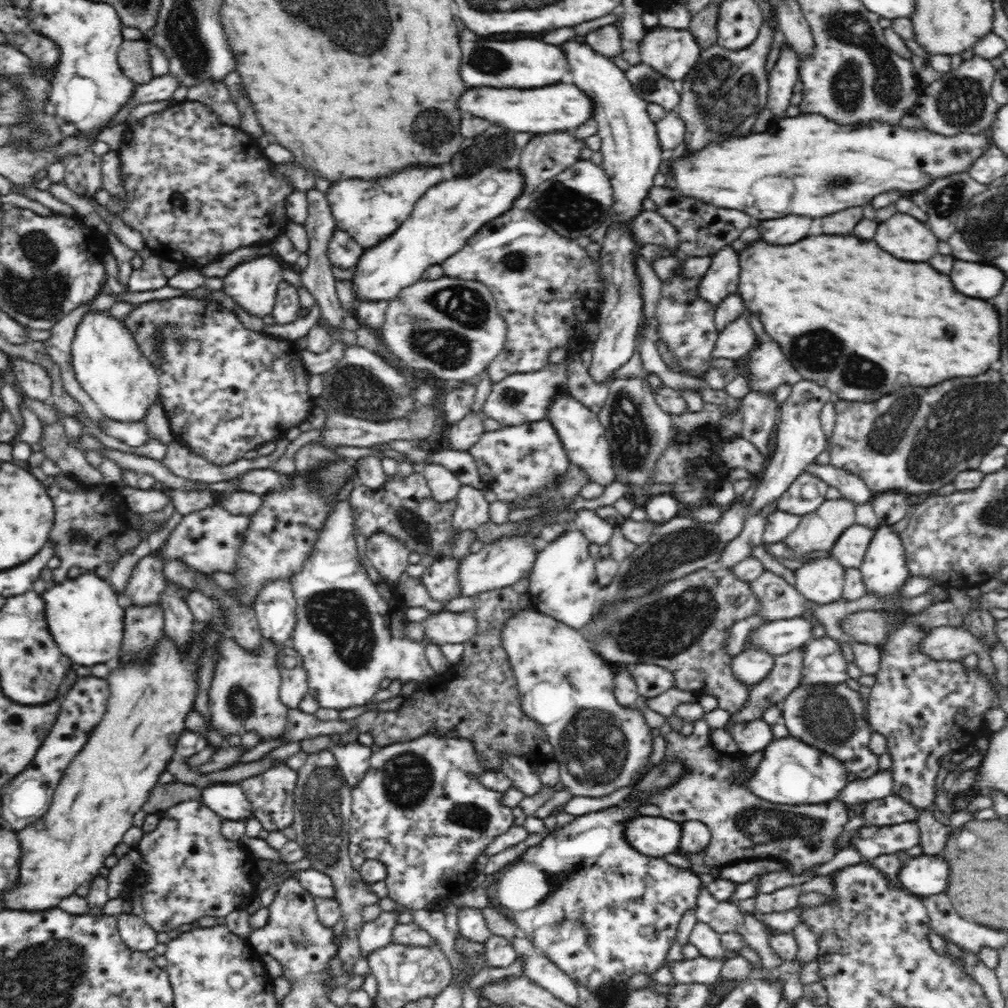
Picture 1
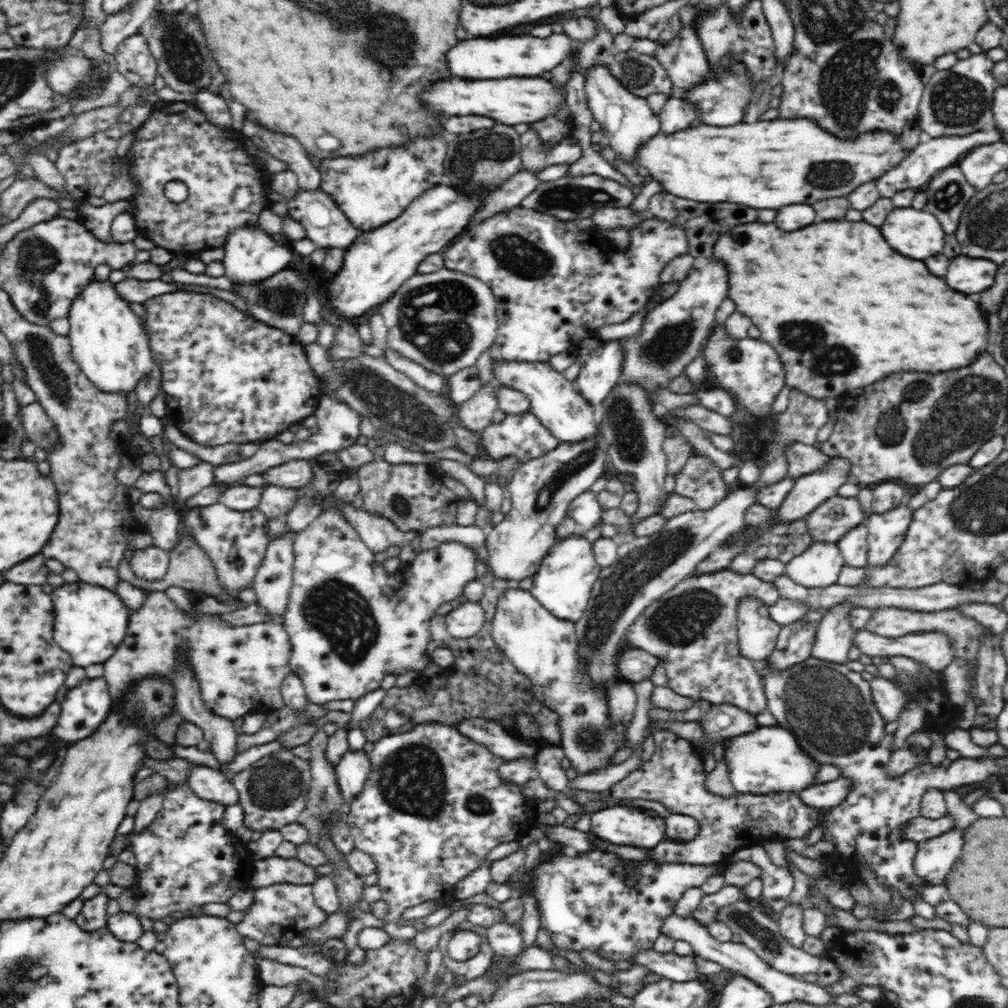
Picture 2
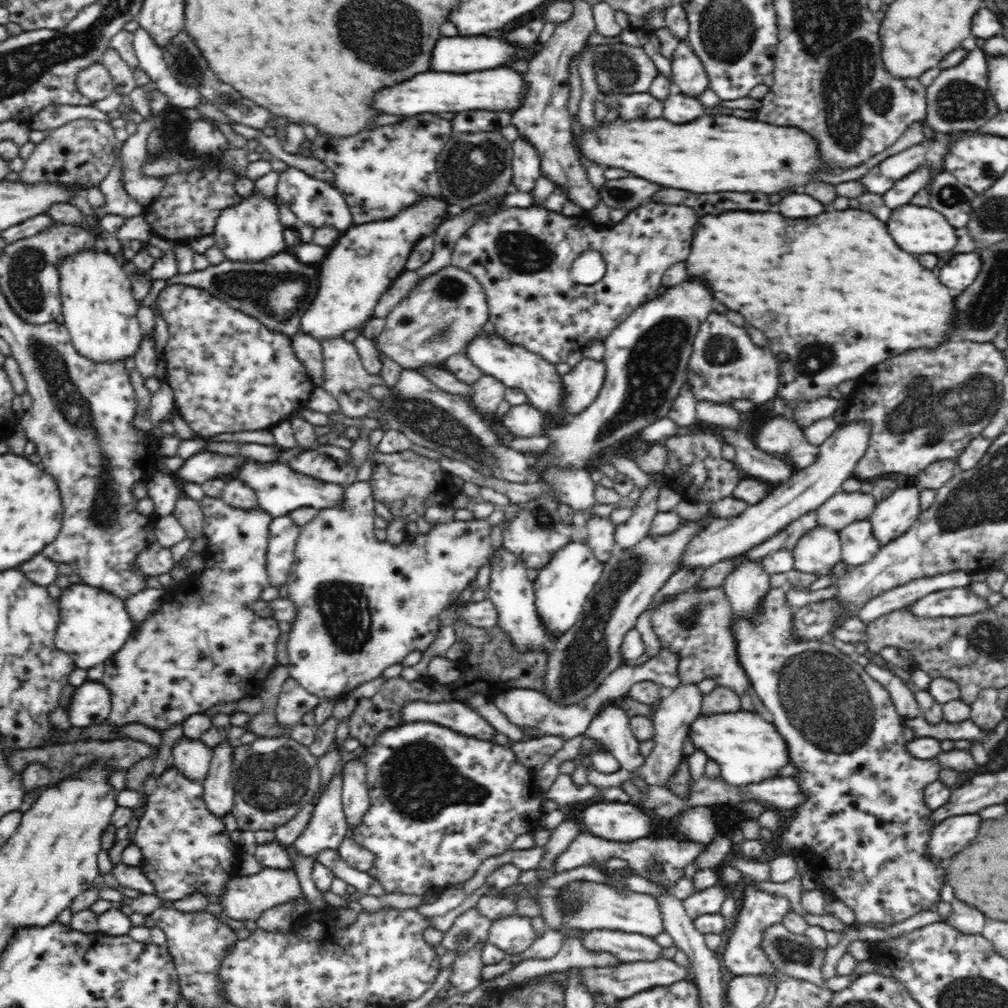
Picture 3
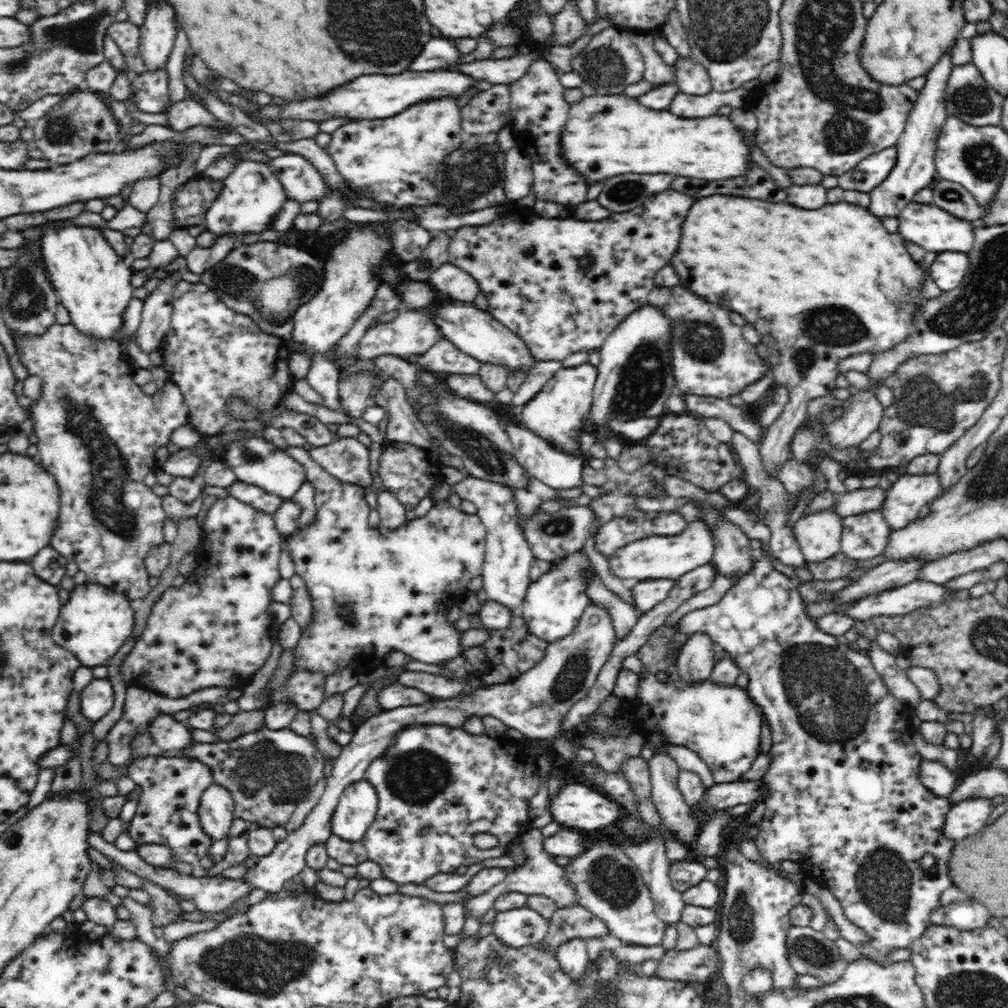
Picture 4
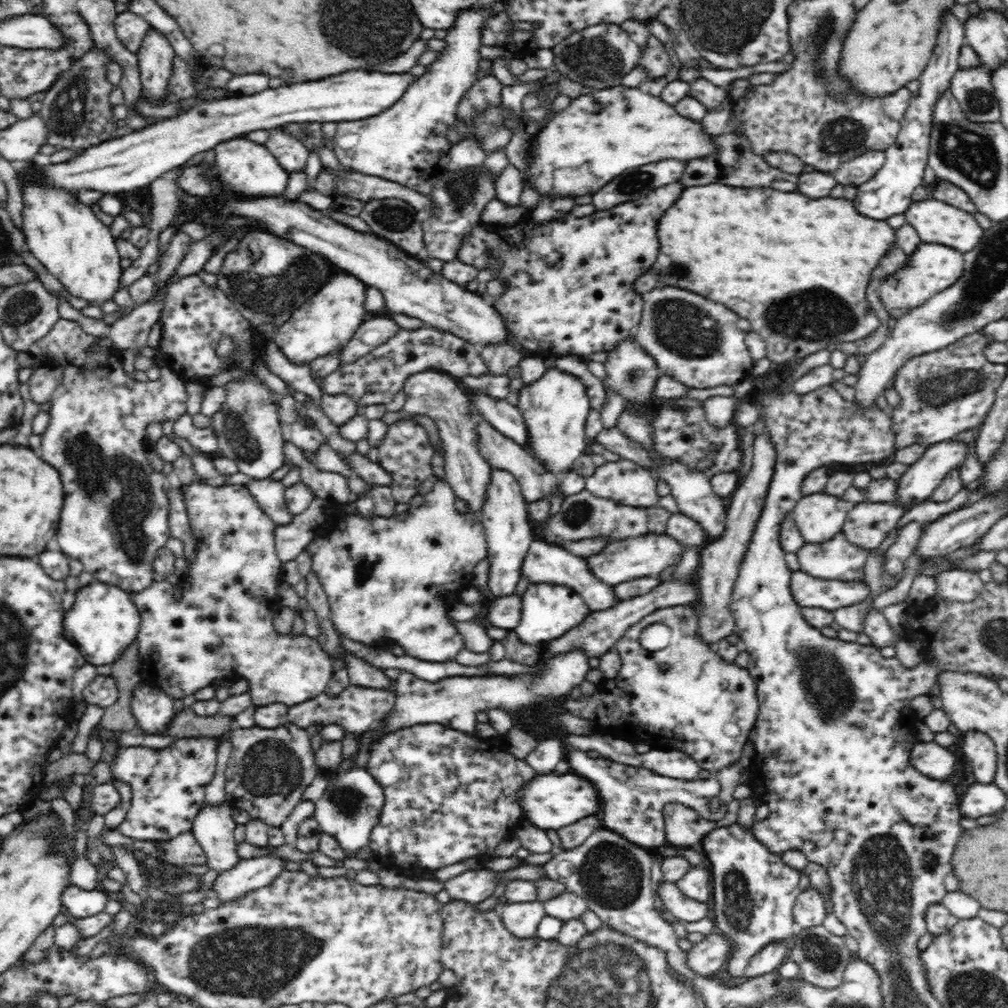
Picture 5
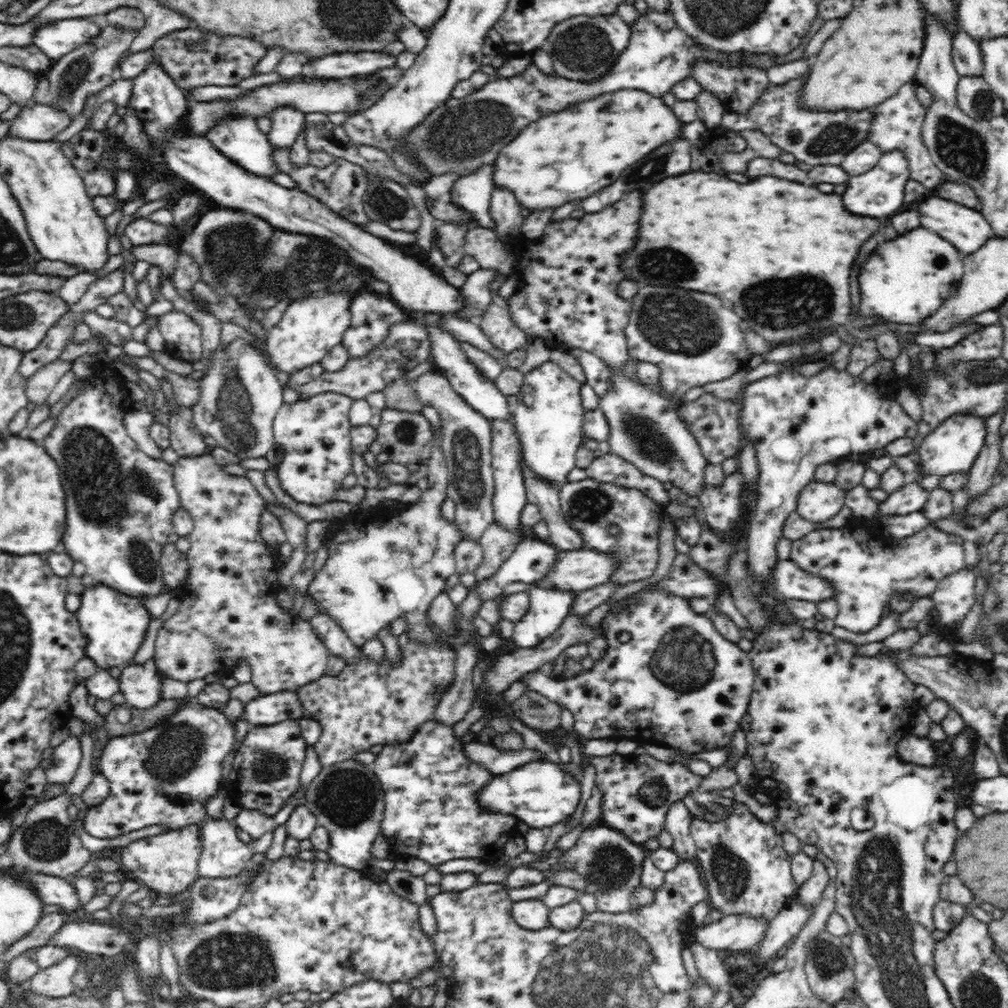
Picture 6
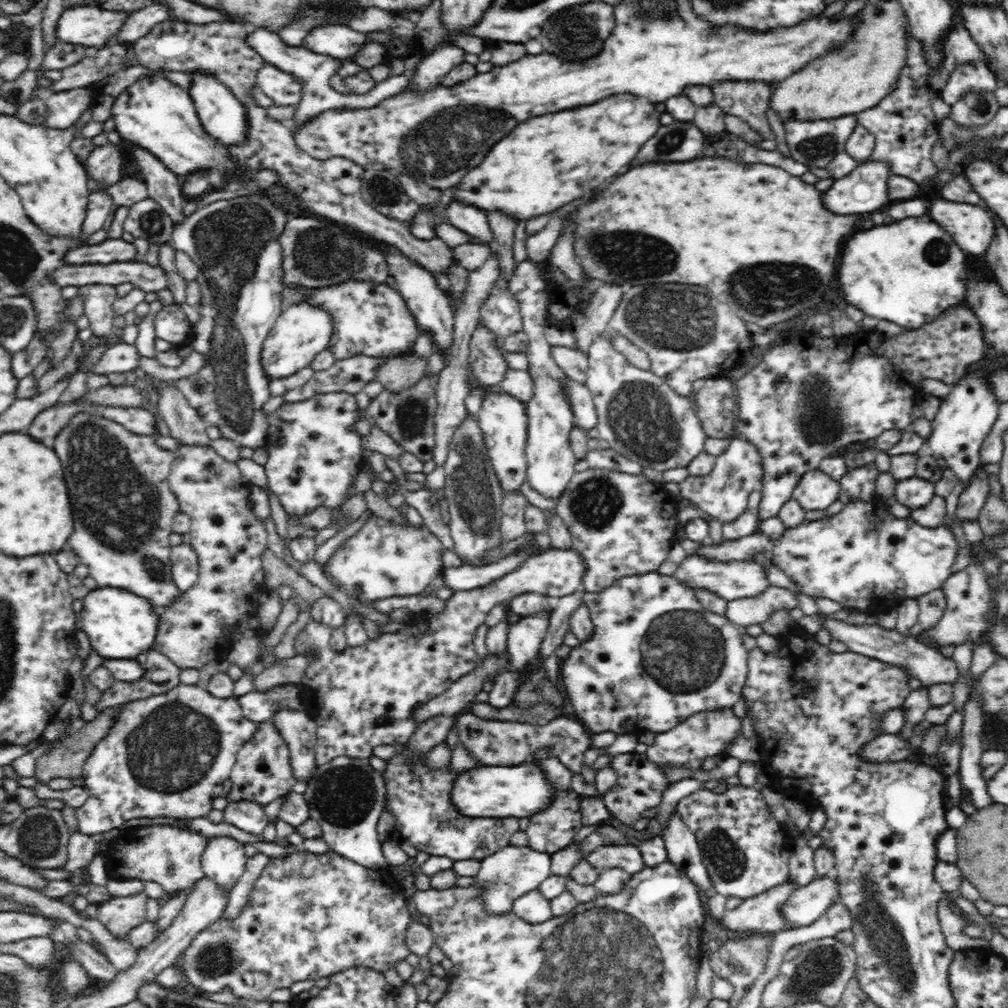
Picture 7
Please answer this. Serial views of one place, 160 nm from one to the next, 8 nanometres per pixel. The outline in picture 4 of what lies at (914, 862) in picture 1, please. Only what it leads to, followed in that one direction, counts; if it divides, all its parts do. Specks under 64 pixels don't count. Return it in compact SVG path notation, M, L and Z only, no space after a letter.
M968 798L952 805L945 818L945 840L960 840L984 828L994 808L991 800L992 798Z

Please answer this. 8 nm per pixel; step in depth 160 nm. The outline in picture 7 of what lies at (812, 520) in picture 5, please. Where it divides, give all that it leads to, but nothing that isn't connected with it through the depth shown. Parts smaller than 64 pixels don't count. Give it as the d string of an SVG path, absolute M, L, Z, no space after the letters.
M819 468L808 470L793 492L800 507L807 510L825 510L839 498L839 482Z

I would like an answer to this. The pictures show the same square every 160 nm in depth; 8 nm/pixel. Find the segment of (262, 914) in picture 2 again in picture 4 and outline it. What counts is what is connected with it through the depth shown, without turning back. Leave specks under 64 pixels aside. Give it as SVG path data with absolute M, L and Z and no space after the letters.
M90 832L88 834L88 844L92 848L96 848L102 855L106 855L108 859L120 864L123 868L134 872L134 874L142 877L143 881L150 881L162 888L170 889L180 896L192 900L198 910L202 912L221 912L226 910L230 904L234 904L236 900L248 896L251 890L254 890L254 885L244 881L244 879L228 879L223 876L216 875L215 877L202 876L202 878L194 878L193 876L184 876L178 870L170 870L169 868L156 867L148 864L137 852L123 851L116 848L114 843L108 842L102 838L101 834Z

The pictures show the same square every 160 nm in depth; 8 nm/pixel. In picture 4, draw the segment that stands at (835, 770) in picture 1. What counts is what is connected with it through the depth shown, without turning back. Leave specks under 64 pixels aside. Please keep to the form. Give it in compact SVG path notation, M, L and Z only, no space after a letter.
M665 624L659 627L648 640L645 646L642 646L636 656L647 668L649 675L646 677L638 676L638 694L634 700L622 701L622 708L614 718L624 718L630 722L634 732L648 730L650 727L656 727L666 735L670 744L676 746L686 746L693 750L707 764L710 769L714 782L734 782L739 781L741 776L752 768L752 763L760 752L760 730L762 730L762 717L756 712L757 704L746 690L740 689L736 684L734 686L722 686L721 684L712 684L709 678L702 682L683 682L679 677L677 662L669 656L669 650L672 646L672 638L676 636L677 628L669 628Z

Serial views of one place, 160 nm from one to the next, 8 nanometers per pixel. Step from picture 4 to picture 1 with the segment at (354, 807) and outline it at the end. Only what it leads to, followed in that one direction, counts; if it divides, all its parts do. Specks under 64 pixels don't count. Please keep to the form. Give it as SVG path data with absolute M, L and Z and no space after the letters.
M351 742L346 744L333 744L330 748L335 756L338 769L346 783L354 788L370 768L370 757L373 752L369 746L362 743Z

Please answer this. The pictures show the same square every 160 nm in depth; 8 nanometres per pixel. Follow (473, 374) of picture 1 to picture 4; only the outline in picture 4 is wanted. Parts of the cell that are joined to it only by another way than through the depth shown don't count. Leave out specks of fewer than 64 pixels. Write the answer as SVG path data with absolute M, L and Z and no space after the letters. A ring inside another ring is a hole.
M449 262L432 271L427 282L440 295L468 304L475 304L474 299L481 292L479 284L471 274ZM406 309L397 310L397 315L387 323L377 322L364 333L355 348L355 354L360 359L373 359L390 354L409 361L410 356L420 356L430 350L440 338L445 338L444 333L434 323L432 309Z

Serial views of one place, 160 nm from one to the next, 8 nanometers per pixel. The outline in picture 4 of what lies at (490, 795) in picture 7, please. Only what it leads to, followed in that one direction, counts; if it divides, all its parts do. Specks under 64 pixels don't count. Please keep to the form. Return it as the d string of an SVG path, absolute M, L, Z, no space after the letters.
M568 783L548 800L554 821L575 829L606 830L622 818L620 805L588 784Z

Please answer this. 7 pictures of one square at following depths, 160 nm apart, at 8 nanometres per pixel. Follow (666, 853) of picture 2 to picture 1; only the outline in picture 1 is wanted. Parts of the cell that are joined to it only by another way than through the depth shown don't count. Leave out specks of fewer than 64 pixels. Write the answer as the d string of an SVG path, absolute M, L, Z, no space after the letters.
M667 720L659 729L659 736L667 740L661 762L682 761L687 772L668 788L640 797L658 806L662 818L679 823L696 820L708 827L711 836L705 852L684 854L694 872L708 873L712 868L740 860L775 858L784 863L794 876L800 876L802 870L830 862L841 850L836 842L849 820L848 808L842 801L836 799L824 804L801 806L774 804L754 795L746 785L753 772L743 772L742 757L749 759L749 756L717 751L711 744L710 727L705 720L696 720L689 736L674 731Z

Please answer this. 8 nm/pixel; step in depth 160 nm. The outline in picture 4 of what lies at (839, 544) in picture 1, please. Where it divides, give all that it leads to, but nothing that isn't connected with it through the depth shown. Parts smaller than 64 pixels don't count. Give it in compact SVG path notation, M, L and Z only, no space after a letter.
M880 510L844 518L841 552L854 561L871 560L884 553L891 534Z

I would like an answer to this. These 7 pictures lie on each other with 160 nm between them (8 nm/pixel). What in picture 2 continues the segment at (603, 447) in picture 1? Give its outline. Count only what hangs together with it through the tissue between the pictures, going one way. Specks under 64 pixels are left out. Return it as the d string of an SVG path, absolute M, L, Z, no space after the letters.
M492 362L497 384L514 388L530 399L531 412L562 444L574 444L592 438L599 428L599 411L578 392L575 384L547 362Z

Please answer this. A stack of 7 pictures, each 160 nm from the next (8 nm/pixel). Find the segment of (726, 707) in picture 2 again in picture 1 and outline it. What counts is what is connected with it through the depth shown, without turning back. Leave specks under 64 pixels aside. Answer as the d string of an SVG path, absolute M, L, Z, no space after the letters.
M764 720L736 722L734 726L726 725L725 729L731 732L741 755L750 756L753 752L760 752L774 740L770 725Z

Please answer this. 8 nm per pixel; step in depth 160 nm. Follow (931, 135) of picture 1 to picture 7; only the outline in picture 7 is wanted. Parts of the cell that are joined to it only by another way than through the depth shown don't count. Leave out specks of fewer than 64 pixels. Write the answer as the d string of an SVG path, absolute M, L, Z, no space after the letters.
M618 94L604 98L598 104L564 110L558 114L546 114L542 118L532 118L522 126L516 126L502 142L498 142L480 168L466 174L454 192L454 200L474 205L488 211L500 211L510 219L519 222L530 220L540 214L553 214L564 205L572 204L592 190L600 188L608 178L616 176L628 162L632 162L640 150L660 128L660 112L656 106L644 98L636 102L636 96Z

